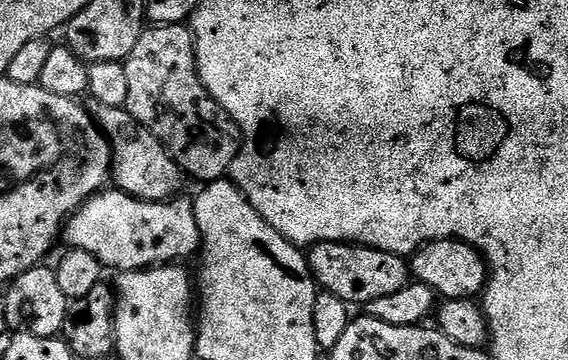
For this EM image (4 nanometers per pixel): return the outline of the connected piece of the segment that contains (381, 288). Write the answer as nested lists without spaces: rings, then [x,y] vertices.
[[[320,242],[307,251],[306,257],[319,289],[338,296],[353,307],[367,307],[369,302],[382,300],[382,296],[391,296],[406,288],[410,281],[409,263],[389,250],[375,250],[351,242]]]

